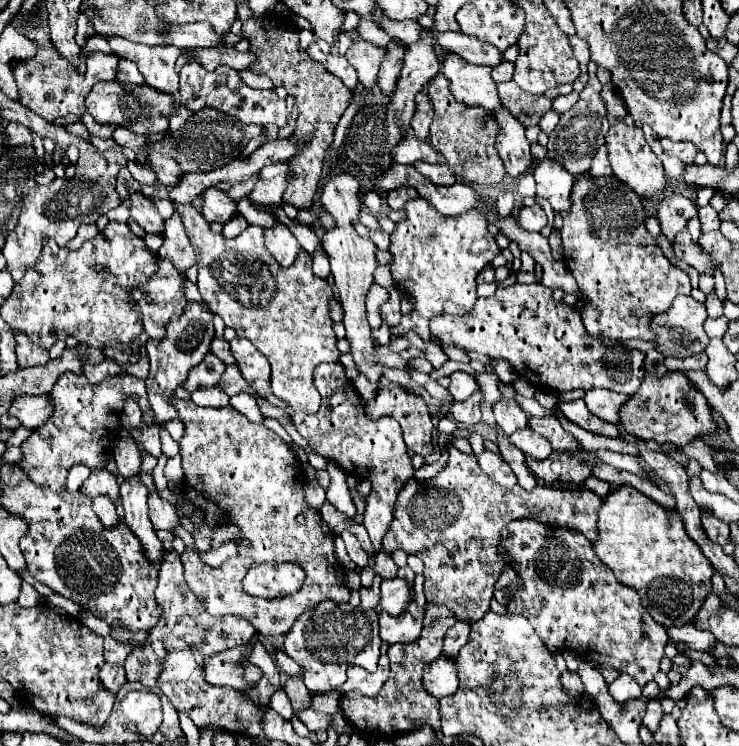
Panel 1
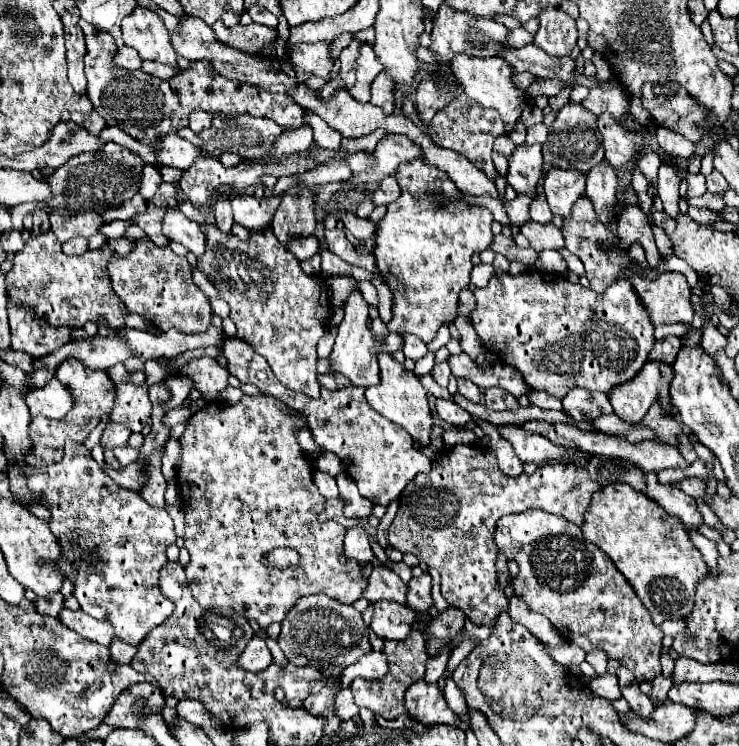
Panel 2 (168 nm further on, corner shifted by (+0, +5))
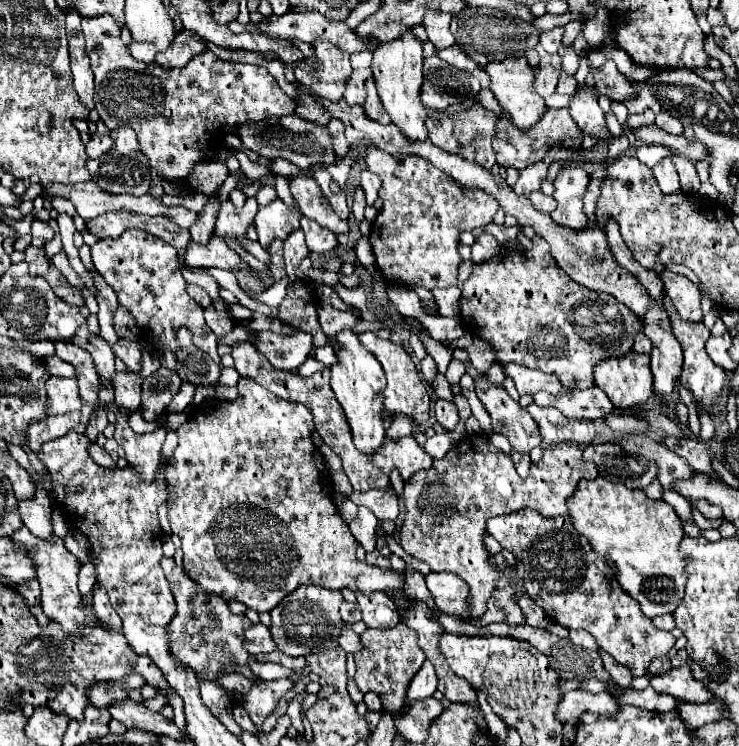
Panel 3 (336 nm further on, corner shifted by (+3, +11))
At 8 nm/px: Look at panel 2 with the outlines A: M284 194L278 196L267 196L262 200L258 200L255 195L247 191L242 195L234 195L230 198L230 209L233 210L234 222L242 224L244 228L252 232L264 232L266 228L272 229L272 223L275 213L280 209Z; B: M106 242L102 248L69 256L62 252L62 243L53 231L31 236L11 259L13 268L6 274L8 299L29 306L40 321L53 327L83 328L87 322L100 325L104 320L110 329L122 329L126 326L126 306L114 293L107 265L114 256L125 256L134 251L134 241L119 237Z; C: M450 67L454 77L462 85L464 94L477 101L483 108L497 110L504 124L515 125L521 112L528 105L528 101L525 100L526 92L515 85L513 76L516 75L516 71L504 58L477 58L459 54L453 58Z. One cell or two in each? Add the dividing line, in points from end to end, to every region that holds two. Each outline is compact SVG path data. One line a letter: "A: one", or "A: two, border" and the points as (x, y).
A: one
B: one
C: one

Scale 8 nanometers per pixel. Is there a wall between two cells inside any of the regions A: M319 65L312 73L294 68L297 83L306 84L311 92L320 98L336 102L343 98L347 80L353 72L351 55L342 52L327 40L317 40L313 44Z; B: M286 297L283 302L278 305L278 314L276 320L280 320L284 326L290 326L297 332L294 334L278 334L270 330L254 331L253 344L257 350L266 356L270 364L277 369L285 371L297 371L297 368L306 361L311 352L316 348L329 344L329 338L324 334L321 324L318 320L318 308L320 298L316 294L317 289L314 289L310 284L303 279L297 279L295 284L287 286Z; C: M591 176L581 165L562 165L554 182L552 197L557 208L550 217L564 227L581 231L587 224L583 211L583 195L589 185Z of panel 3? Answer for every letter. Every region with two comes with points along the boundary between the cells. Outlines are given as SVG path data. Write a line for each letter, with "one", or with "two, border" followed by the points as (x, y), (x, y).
A: one
B: two, border (297, 331), (304, 330), (311, 337), (311, 351)
C: one

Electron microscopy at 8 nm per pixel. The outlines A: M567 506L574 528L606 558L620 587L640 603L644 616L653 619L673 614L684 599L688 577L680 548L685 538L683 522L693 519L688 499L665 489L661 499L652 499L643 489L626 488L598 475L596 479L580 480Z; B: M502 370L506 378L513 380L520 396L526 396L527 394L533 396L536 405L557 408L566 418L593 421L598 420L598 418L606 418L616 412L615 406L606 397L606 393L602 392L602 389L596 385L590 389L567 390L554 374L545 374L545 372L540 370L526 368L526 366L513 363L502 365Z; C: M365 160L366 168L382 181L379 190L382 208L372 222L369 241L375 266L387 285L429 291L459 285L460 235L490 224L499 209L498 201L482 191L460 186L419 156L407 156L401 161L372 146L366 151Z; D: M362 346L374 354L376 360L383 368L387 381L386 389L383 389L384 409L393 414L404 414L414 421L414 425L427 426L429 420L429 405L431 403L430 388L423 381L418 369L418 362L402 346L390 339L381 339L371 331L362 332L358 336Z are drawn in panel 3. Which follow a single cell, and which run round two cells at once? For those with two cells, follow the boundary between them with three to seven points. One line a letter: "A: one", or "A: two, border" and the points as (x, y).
A: two, border (660, 499), (663, 499), (683, 521)
B: two, border (567, 391), (558, 393), (540, 391), (533, 396)
C: one
D: one

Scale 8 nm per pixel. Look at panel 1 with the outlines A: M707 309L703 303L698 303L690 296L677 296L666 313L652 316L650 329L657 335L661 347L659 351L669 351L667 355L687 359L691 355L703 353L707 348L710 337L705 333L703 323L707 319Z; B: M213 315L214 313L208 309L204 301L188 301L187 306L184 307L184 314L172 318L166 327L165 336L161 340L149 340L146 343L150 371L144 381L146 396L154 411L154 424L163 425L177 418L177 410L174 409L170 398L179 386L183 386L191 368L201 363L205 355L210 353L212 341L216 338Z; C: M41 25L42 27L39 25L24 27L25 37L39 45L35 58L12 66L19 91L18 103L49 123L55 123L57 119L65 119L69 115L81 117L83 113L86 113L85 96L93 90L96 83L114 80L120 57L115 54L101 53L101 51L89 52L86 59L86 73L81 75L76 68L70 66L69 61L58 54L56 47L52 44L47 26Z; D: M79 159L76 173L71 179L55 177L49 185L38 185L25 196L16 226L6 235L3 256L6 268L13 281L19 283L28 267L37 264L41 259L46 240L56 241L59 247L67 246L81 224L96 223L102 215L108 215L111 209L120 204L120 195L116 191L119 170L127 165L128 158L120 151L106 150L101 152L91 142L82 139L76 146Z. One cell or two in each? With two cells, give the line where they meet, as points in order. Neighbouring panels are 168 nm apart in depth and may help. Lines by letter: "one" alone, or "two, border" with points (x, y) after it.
A: one
B: one
C: one
D: one

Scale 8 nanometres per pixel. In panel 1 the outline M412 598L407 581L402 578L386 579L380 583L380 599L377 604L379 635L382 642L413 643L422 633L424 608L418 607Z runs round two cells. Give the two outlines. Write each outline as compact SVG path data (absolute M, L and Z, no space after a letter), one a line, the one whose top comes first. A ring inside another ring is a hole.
M386 579L380 583L380 599L376 610L399 615L412 600L411 589L405 579Z
M412 601L401 614L389 615L389 612L379 611L378 618L382 642L389 645L413 643L422 633L424 608Z

